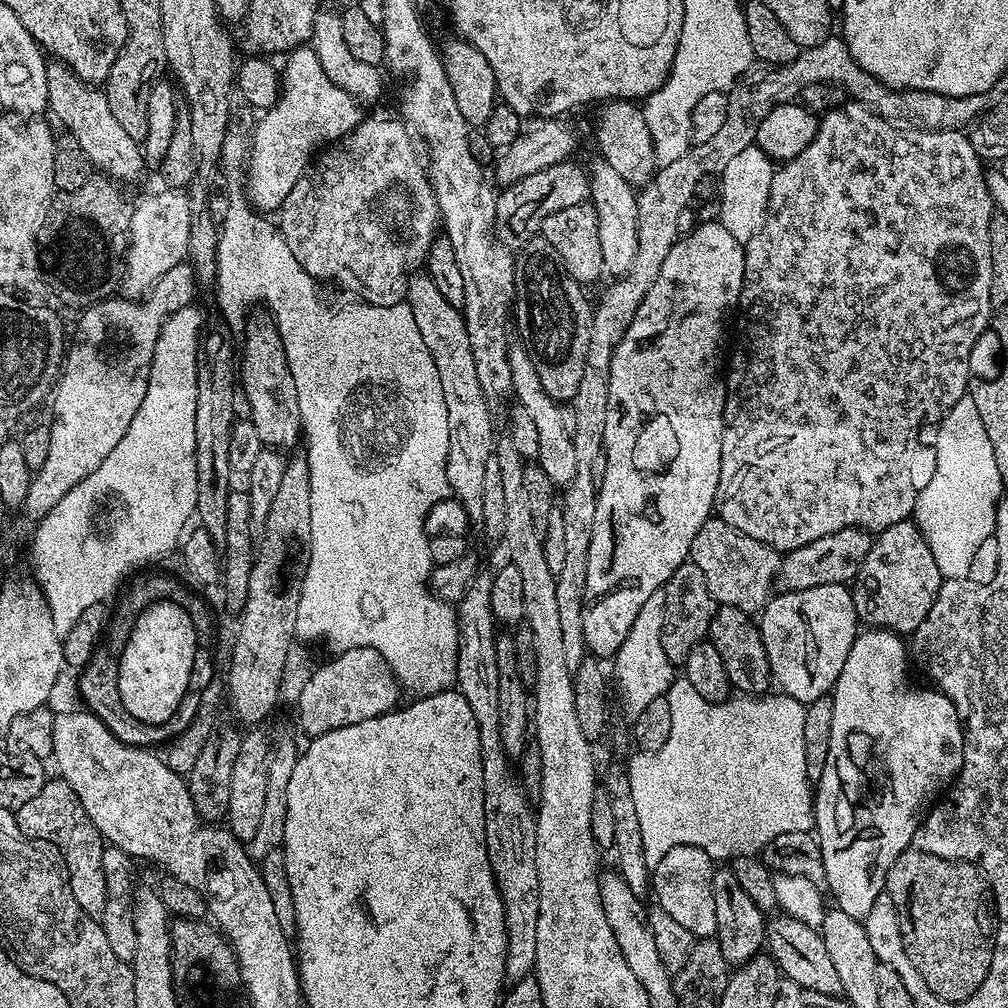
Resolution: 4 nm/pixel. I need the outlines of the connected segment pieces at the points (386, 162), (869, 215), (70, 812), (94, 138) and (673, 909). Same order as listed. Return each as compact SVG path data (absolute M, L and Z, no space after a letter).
M361 119L358 127L350 130L341 140L327 145L313 159L306 171L298 178L298 182L294 182L294 190L290 190L290 194L286 194L286 202L278 209L278 217L280 216L280 224L278 220L279 235L284 237L288 252L294 254L294 258L300 263L302 270L306 270L318 282L333 280L334 283L341 284L346 291L353 292L356 295L353 297L359 298L363 303L377 304L378 306L394 306L405 303L409 279L419 269L416 267L419 264L421 267L427 261L428 251L442 228L440 207L436 201L432 183L428 180L425 161L422 159L421 153L419 156L415 146L412 145L413 133L399 119L396 120Z
M847 102L841 108L836 108L833 112L828 112L825 116L821 115L818 120L816 136L793 160L787 161L783 166L777 167L772 173L772 196L768 200L768 219L750 238L745 245L745 252L750 254L750 262L756 262L758 252L776 252L776 250L786 250L786 246L796 248L798 242L804 242L804 268L816 268L820 276L816 276L816 292L808 288L800 288L800 268L796 268L796 292L772 292L772 288L760 288L760 284L752 284L752 280L744 280L744 289L740 292L738 301L738 313L740 312L740 333L736 336L736 349L732 352L732 369L726 372L726 387L728 397L724 399L724 433L722 434L722 462L720 463L720 477L718 478L718 490L716 491L715 511L719 519L724 520L734 530L746 534L752 540L762 542L766 546L775 548L777 552L785 554L794 551L796 547L806 546L810 542L817 541L818 538L826 538L828 534L834 534L843 528L863 528L873 534L879 534L894 522L902 522L909 519L915 513L916 503L920 497L920 492L926 490L926 482L934 478L936 469L936 458L931 447L924 445L924 440L920 437L920 431L927 424L931 426L939 425L953 406L955 406L963 396L969 391L970 379L968 375L972 372L972 351L976 348L976 343L980 340L980 335L984 331L989 331L990 321L994 316L994 305L990 298L990 278L992 277L992 259L990 258L990 222L994 215L994 205L992 195L988 189L986 179L986 168L980 156L974 150L974 146L969 142L967 135L963 131L958 132L919 132L918 130L906 130L905 128L895 128L890 122L886 122L877 112L871 108L866 108L862 104Z
M61 778L45 779L42 790L30 798L22 807L15 809L16 822L27 836L34 840L47 840L53 848L57 849L62 857L64 866L68 870L68 885L74 894L74 902L82 906L82 910L88 916L100 917L106 906L106 878L102 874L102 854L106 847L106 841L100 835L100 831L90 822L82 802L78 802L78 794Z
M49 63L46 70L49 113L53 112L64 123L64 128L73 136L75 147L81 148L97 173L125 185L132 184L144 172L146 157L141 145L116 121L110 111L110 102L99 87L79 80L65 64Z
M683 844L668 850L652 870L652 892L656 894L657 905L698 938L711 937L717 928L713 894L715 869L712 857L705 851Z

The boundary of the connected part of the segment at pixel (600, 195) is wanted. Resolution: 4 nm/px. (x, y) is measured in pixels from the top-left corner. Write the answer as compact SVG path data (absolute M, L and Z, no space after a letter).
M596 158L590 167L590 183L590 203L598 214L598 236L602 241L604 271L609 277L612 275L612 278L619 278L630 270L638 254L638 192L630 182L626 182L626 178L622 178L622 174L618 174L618 170L614 170L614 166L610 166L610 162L602 158Z

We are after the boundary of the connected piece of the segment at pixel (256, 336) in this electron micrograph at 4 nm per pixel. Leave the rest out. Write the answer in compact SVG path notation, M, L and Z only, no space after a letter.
M252 314L247 317L243 325L244 331L244 357L238 360L238 384L244 387L244 400L248 403L250 421L254 430L258 432L258 438L264 446L269 449L285 450L299 445L302 440L302 429L300 426L300 411L298 410L298 390L294 386L294 378L290 374L288 359L282 346L280 332L276 329L276 321L271 315L256 316Z

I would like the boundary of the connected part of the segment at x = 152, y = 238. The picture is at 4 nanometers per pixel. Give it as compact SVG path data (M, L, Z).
M163 190L157 196L148 196L132 210L130 234L128 235L128 251L124 265L122 292L129 300L139 300L151 292L152 287L159 282L166 270L174 270L174 266L185 263L188 255L191 226L191 202L187 195L180 190Z

